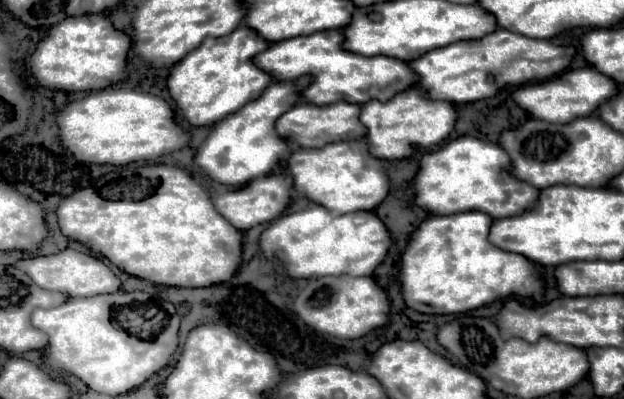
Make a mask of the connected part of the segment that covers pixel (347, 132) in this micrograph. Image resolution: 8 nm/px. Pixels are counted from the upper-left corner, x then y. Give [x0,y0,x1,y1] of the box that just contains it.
[277,101,367,147]

